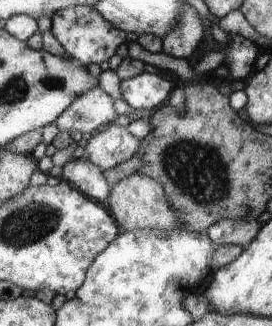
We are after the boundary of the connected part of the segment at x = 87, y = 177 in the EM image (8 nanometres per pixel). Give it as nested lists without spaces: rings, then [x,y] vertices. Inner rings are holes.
[[[88,158],[71,159],[62,167],[61,180],[76,186],[87,197],[106,204],[112,187],[105,179],[103,170]]]

